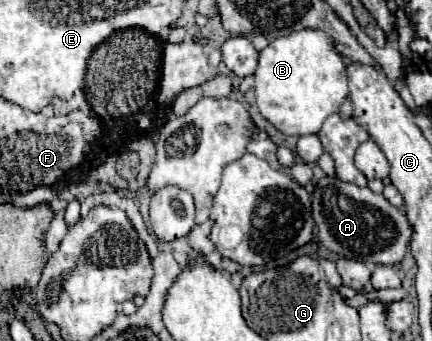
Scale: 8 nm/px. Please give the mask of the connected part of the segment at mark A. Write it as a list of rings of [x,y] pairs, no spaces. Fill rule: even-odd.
[[[323,176],[321,180],[317,180],[315,192],[311,194],[311,210],[313,210],[313,220],[319,228],[317,236],[329,252],[335,252],[343,258],[359,260],[359,262],[373,260],[375,264],[399,264],[407,252],[407,244],[411,240],[411,224],[407,222],[405,212],[391,206],[383,198],[383,194],[373,194],[369,188],[361,188],[361,186],[343,182],[339,178]]]

